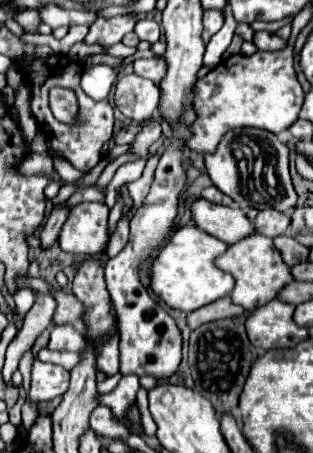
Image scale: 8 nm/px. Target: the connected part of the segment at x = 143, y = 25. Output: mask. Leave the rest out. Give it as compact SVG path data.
M143 18L137 22L137 28L135 28L135 34L139 36L139 40L147 40L147 42L157 42L159 36L161 36L161 28L159 24L153 20L153 18Z

